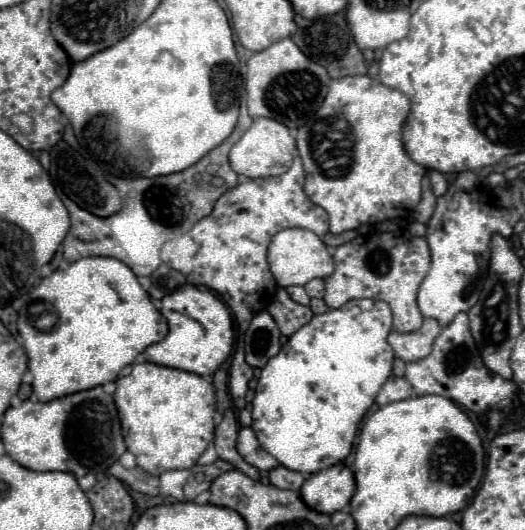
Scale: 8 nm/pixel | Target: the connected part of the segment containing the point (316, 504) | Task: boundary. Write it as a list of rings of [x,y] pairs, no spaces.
[[[339,463],[331,469],[313,473],[301,489],[301,497],[307,507],[319,513],[335,513],[349,505],[355,493],[355,475],[353,471]]]

